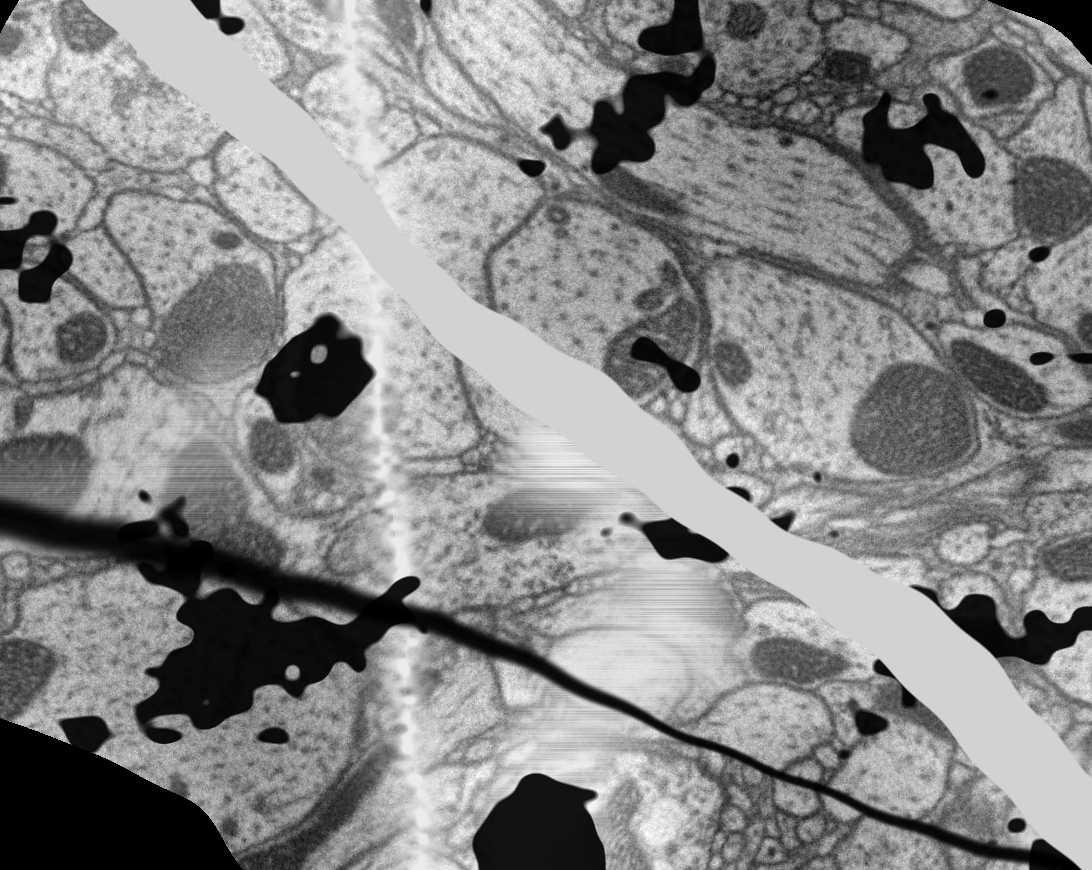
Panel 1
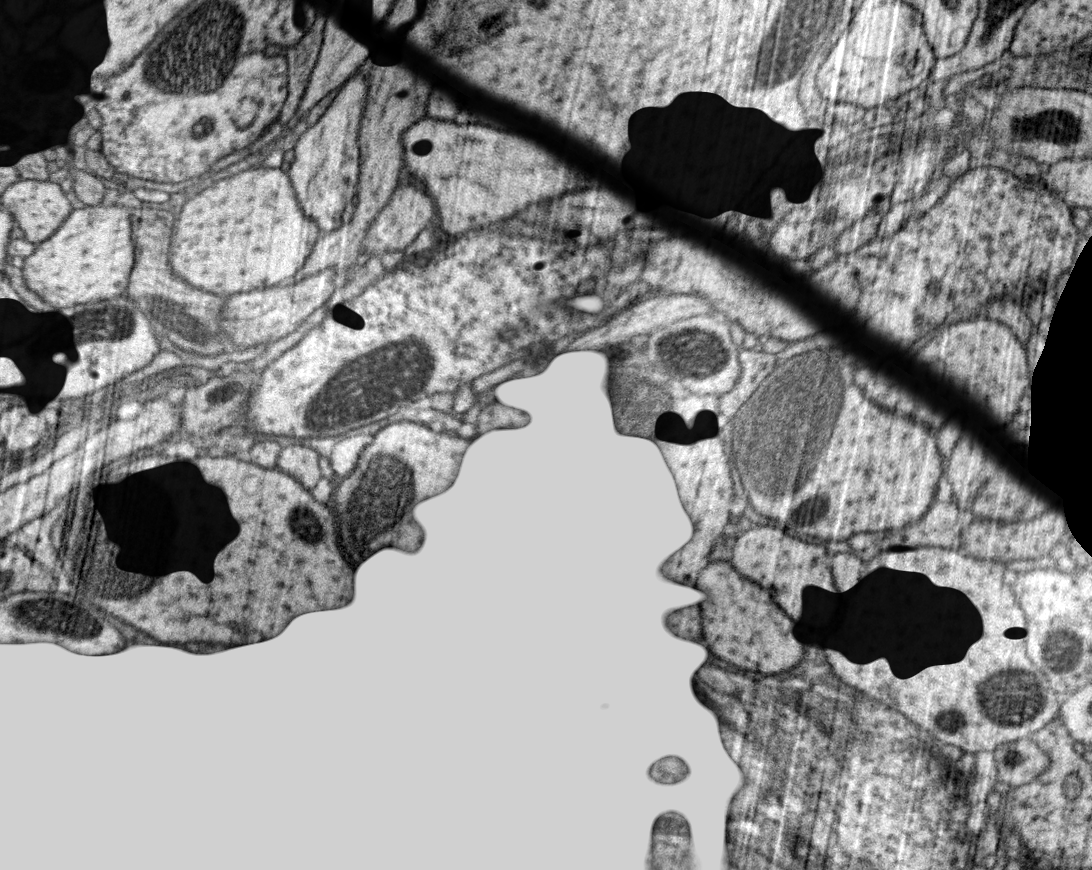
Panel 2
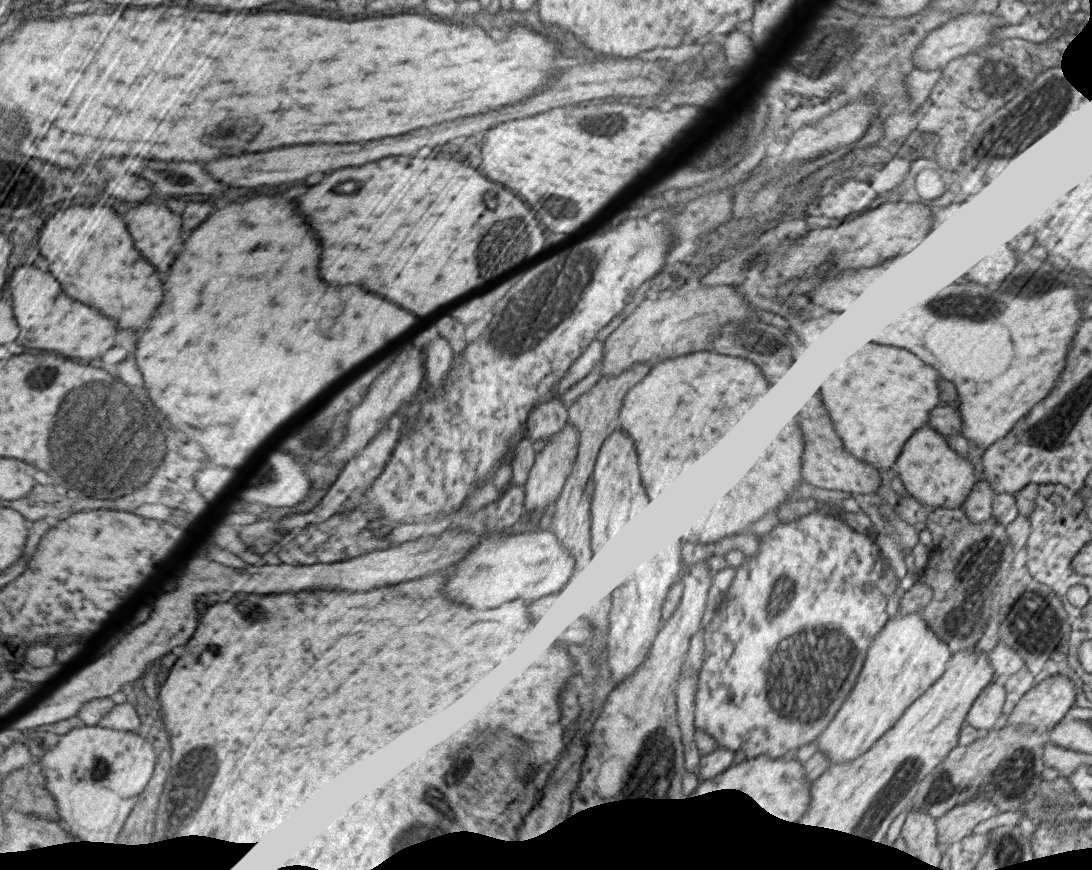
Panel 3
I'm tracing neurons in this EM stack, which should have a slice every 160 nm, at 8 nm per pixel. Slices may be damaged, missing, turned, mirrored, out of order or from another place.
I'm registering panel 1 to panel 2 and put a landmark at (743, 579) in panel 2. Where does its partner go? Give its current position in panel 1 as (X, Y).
(304, 208)

